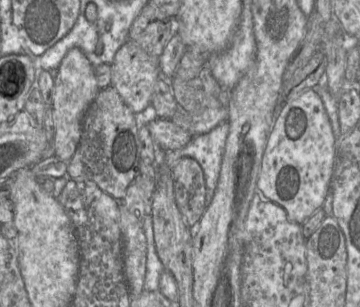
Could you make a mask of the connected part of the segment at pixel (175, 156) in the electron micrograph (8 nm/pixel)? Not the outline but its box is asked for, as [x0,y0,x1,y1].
[163,121,229,207]

